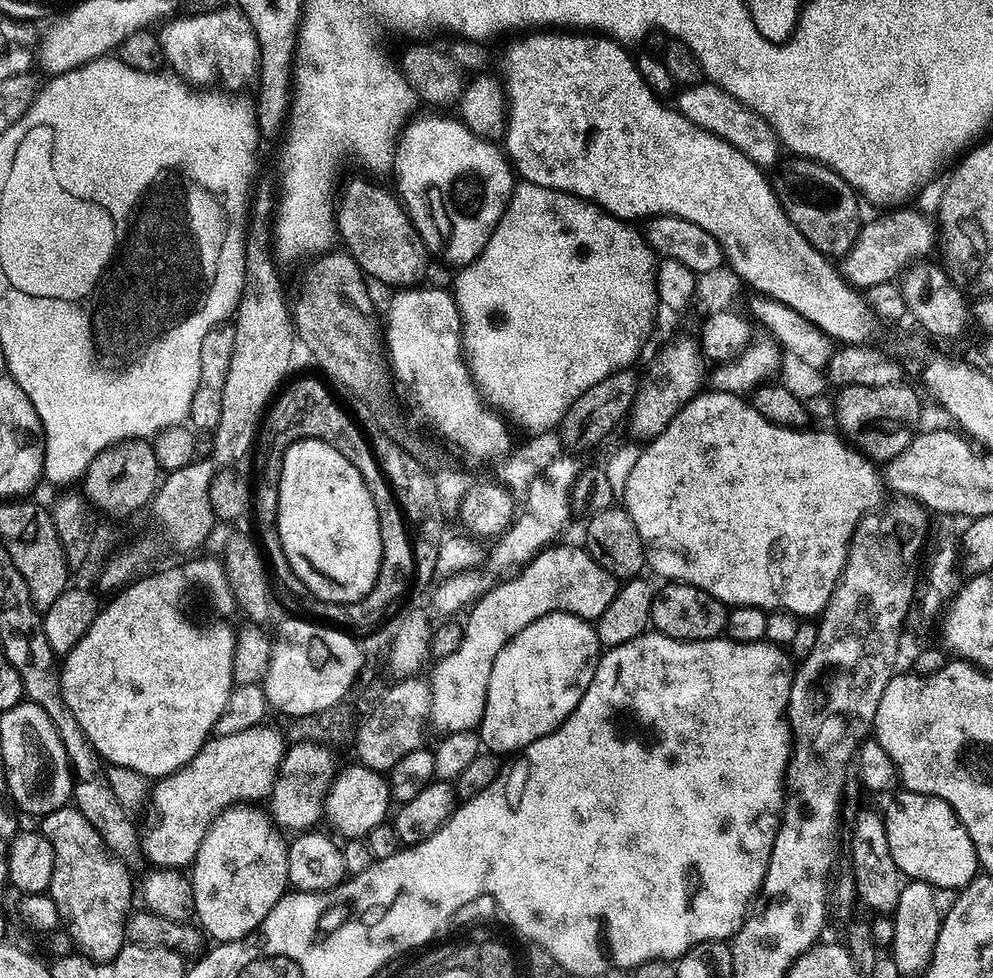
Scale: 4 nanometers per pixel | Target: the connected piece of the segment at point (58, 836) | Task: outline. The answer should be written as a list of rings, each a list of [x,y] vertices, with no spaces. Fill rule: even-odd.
[[[65,806],[58,810],[54,810],[50,814],[46,814],[39,821],[38,830],[46,837],[46,839],[48,839],[50,846],[54,850],[54,870],[52,871],[52,877],[50,878],[50,886],[48,887],[47,895],[51,896],[61,921],[63,921],[65,925],[68,923],[69,938],[80,947],[77,949],[79,949],[83,955],[87,956],[89,960],[95,962],[102,962],[102,960],[105,960],[105,962],[113,961],[115,956],[119,953],[120,948],[126,943],[125,921],[128,920],[129,915],[134,908],[134,906],[132,906],[132,876],[128,873],[129,865],[109,850],[104,839],[98,834],[98,830],[94,830],[94,826],[90,826],[90,822],[86,822],[84,815],[82,815],[74,806]]]

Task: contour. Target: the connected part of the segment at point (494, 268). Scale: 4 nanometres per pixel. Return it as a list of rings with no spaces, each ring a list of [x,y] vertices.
[[[520,182],[513,187],[506,210],[494,234],[490,234],[490,242],[486,242],[482,254],[478,254],[478,258],[474,258],[457,271],[460,273],[456,276],[454,295],[457,314],[460,316],[460,347],[471,382],[485,405],[488,403],[490,407],[497,408],[502,415],[509,416],[518,427],[525,428],[525,433],[553,431],[579,395],[585,394],[590,387],[597,386],[598,382],[610,378],[615,372],[631,369],[636,355],[643,350],[644,343],[652,332],[656,312],[658,313],[656,298],[658,260],[643,235],[632,228],[635,227],[631,223],[619,220],[590,200],[583,200],[580,196],[562,190]]]

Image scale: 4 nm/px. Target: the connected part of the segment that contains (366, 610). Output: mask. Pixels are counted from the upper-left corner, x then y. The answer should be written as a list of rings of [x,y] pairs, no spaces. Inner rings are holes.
[[[378,466],[373,472],[363,478],[366,488],[374,500],[374,508],[378,513],[379,537],[382,541],[382,558],[379,562],[378,578],[375,586],[358,603],[340,604],[326,603],[324,600],[311,599],[310,613],[315,619],[330,623],[334,626],[344,626],[344,623],[354,628],[368,628],[380,621],[388,608],[407,590],[414,574],[414,550],[406,528],[406,517],[397,502],[394,492],[389,485],[385,473]]]

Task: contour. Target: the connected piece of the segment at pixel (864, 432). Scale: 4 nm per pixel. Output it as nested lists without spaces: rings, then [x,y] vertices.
[[[901,382],[877,388],[843,385],[837,391],[840,393],[834,396],[834,423],[839,435],[876,462],[887,462],[899,454],[916,435],[916,423],[920,420],[920,400],[915,390],[907,388],[906,384]]]

